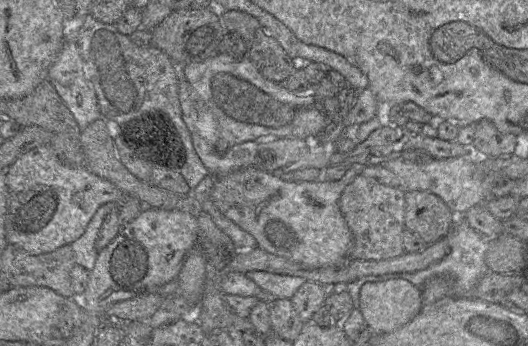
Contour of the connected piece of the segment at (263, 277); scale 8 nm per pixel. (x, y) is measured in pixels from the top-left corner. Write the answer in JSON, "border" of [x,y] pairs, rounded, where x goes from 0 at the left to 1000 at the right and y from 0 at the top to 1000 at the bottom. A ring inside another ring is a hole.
{"border":[[[472,783],[466,792],[504,855],[530,864],[549,864],[580,815],[570,801],[532,795],[504,783]]]}

